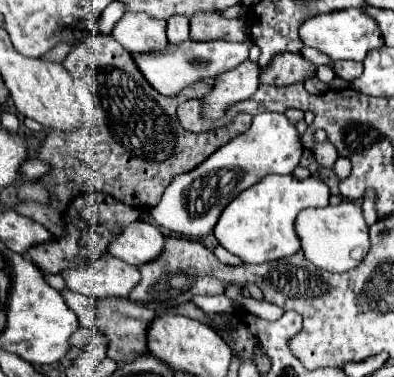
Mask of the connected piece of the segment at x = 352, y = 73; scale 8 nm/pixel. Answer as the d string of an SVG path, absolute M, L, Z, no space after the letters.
M333 61L333 71L337 77L341 77L345 81L353 81L353 79L357 79L357 75L361 75L363 63L359 63L359 61Z

